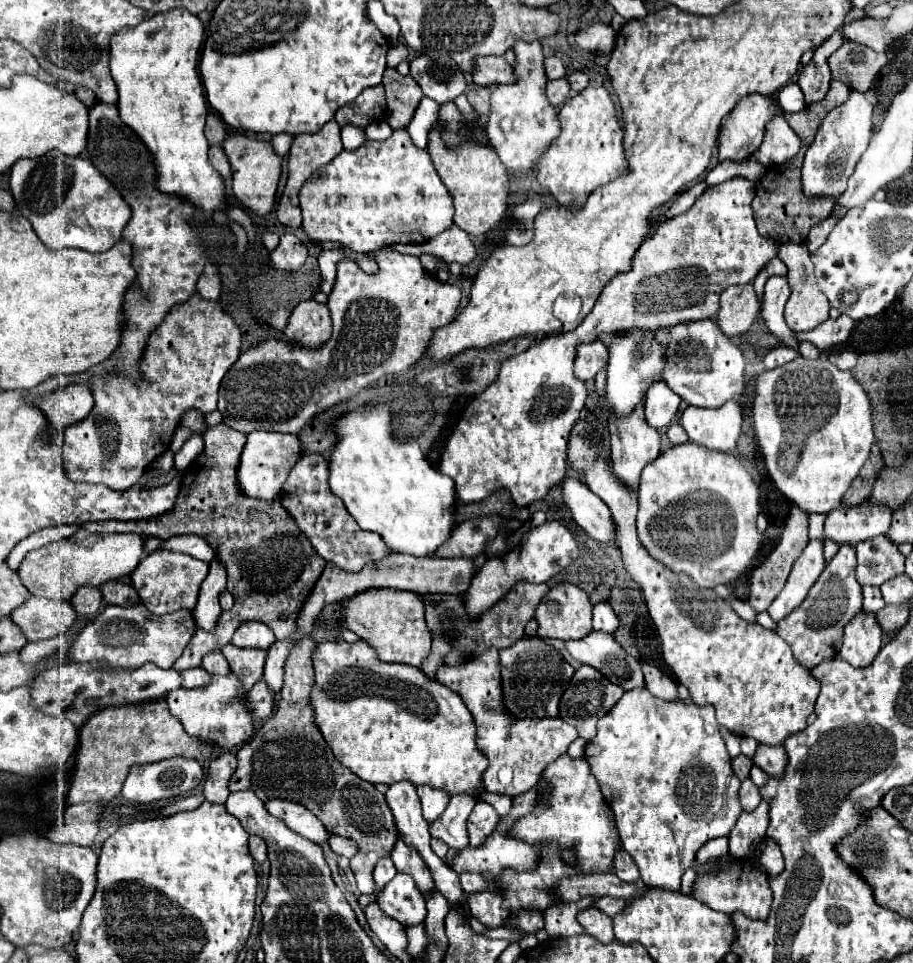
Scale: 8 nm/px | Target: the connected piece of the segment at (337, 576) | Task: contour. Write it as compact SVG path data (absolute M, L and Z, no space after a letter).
M389 554L381 560L365 564L359 572L347 572L337 564L329 562L319 576L313 594L309 594L309 602L305 602L305 610L301 610L299 618L299 634L309 634L313 628L313 620L321 612L321 608L329 602L341 602L355 598L357 594L371 590L371 588L401 588L401 590L441 590L445 594L465 594L471 580L475 576L475 562L473 558L409 558L407 554Z

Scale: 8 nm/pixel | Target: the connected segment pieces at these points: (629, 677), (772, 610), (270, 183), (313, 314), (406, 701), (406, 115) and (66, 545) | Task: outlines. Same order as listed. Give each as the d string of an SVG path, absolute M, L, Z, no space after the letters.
M593 630L581 640L565 642L565 646L577 662L589 664L601 670L601 674L611 676L611 680L617 682L617 686L621 686L623 690L645 688L641 664L633 656L629 656L611 634Z
M809 540L809 544L803 550L803 554L795 560L793 570L789 574L789 580L787 580L785 588L775 598L775 602L769 606L769 610L767 610L769 616L775 622L779 622L787 614L791 614L791 610L795 610L797 606L801 606L803 600L807 598L809 588L821 576L823 568L825 568L823 542L821 540Z
M231 132L221 146L233 170L233 194L237 196L237 200L259 216L269 214L275 204L275 192L281 176L283 158L273 150L273 144L269 140L255 140L243 132Z
M315 300L299 302L283 330L287 342L303 348L319 348L331 338L331 314L327 304Z
M357 640L355 644L317 644L313 668L315 684L309 700L315 712L315 724L321 730L327 746L333 750L335 758L343 766L351 768L351 772L361 780L371 784L395 784L399 780L407 780L415 786L427 784L435 790L445 790L451 796L479 796L485 792L481 776L487 770L487 756L477 748L477 726L473 714L463 704L459 694L433 678L425 678L421 668L379 660L377 652L365 640Z
M395 68L385 70L383 78L387 94L387 122L393 130L407 128L423 94L411 76L401 76Z
M79 530L73 538L29 552L17 574L33 596L71 600L75 590L81 586L101 586L113 578L125 580L145 556L145 540L147 538L143 534L91 534Z

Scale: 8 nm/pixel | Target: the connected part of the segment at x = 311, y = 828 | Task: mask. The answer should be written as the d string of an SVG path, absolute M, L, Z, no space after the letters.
M271 800L271 802L265 802L265 808L275 818L283 820L299 836L317 844L325 844L329 840L329 832L325 830L325 826L321 826L321 820L309 814L305 806L289 802L289 800Z

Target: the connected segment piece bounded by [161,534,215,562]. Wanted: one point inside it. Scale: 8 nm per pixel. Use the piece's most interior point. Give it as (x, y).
(193, 545)

